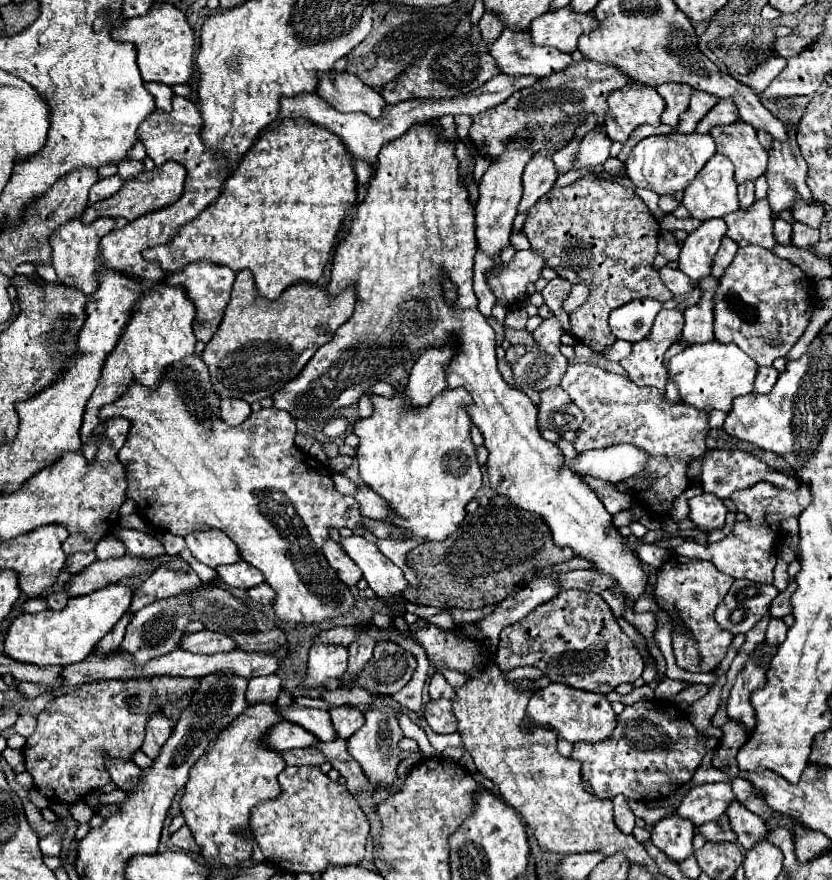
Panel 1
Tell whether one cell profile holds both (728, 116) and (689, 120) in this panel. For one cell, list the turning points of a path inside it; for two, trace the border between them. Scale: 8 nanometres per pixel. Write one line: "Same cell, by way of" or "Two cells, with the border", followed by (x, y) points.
Two cells, with the border (696, 131), (695, 128), (697, 127), (699, 120), (701, 120), (701, 118), (704, 118), (717, 105), (717, 102), (719, 102), (720, 99)

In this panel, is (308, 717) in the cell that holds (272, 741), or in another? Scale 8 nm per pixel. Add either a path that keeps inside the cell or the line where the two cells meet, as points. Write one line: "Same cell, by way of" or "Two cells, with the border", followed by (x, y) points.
Two cells, with the border (284, 719), (295, 724), (299, 724), (299, 726), (303, 726), (305, 730), (310, 730), (313, 734), (315, 734), (315, 736), (317, 736), (318, 741)

